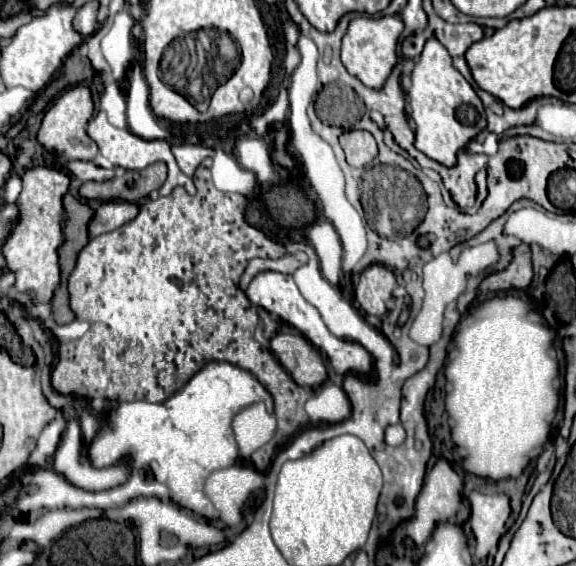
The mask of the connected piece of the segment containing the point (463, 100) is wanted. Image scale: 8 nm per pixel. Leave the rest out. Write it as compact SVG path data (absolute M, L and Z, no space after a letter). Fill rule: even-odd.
M433 38L425 44L421 56L415 60L411 82L409 104L417 124L415 148L427 154L431 160L451 168L457 164L457 152L487 128L483 102L475 94L473 86L457 72L457 68L453 68L445 46Z

